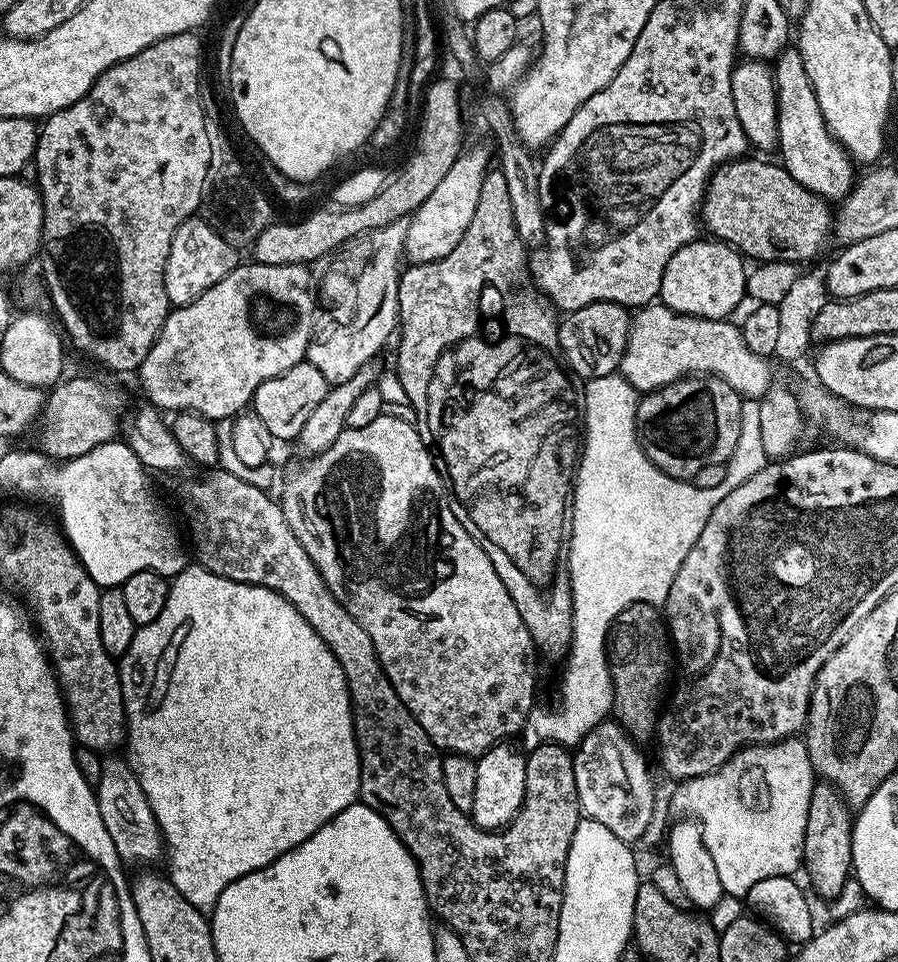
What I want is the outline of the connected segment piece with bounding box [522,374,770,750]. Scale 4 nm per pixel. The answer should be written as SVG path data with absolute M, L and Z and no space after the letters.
M619 374L594 378L584 384L584 419L582 432L582 451L578 456L578 467L574 477L574 491L570 501L572 518L572 541L568 573L572 583L572 643L566 656L568 669L564 672L564 681L560 684L560 705L556 712L534 710L524 724L523 747L531 750L543 744L579 745L591 728L597 728L613 711L612 676L608 673L606 641L622 610L631 604L663 605L670 594L670 582L674 574L686 562L686 554L698 542L702 526L714 514L714 506L730 494L742 482L754 478L758 470L770 463L766 449L762 446L762 429L758 410L759 399L748 398L742 403L742 422L738 446L728 459L726 478L710 489L700 489L687 480L679 480L666 474L640 448L640 439L636 437L636 406L638 393L632 383Z

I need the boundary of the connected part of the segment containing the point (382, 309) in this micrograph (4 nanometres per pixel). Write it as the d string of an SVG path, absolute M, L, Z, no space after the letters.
M399 220L390 226L370 230L367 234L356 237L355 240L346 241L343 246L331 253L330 259L323 265L325 266L324 284L328 287L324 296L329 300L329 304L325 312L323 309L322 319L312 329L306 360L322 373L322 378L326 378L329 386L346 382L346 378L354 378L358 370L369 367L373 363L372 359L387 346L388 339L392 336L392 340L397 331L398 286L407 229L407 223Z

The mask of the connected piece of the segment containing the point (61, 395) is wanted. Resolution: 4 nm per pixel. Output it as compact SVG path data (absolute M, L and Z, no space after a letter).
M76 376L73 380L61 379L60 383L47 393L44 411L38 421L39 428L39 451L46 456L51 456L53 460L63 462L78 458L82 454L90 454L90 450L117 439L118 433L116 431L119 428L121 431L122 428L122 420L120 424L120 396L114 389L107 388L106 385L99 384L98 381L91 380L88 376Z

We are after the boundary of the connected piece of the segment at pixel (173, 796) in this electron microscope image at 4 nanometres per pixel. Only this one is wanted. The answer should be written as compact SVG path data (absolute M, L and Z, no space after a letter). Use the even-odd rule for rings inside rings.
M186 566L171 577L162 614L158 614L154 622L137 627L134 642L130 642L130 650L119 657L118 667L120 689L127 701L127 711L136 712L137 716L136 729L133 732L131 729L126 744L127 747L132 747L134 755L144 759L133 759L131 766L136 771L138 782L142 782L142 790L150 802L150 810L154 810L154 818L164 838L166 861L168 860L167 875L172 885L186 898L186 902L193 904L200 912L211 914L226 886L246 874L272 864L282 854L306 842L306 838L315 834L326 821L334 819L339 812L357 803L360 794L360 751L356 745L352 703L342 666L338 666L326 642L322 642L320 635L304 621L302 614L298 614L298 610L294 610L294 606L290 606L290 602L286 602L286 598L282 598L274 590L257 584L234 582L199 566ZM155 692L164 696L164 700L156 700L153 704L148 700L140 700L143 696L154 695ZM151 708L160 712L160 724L148 724L148 719L152 716Z

